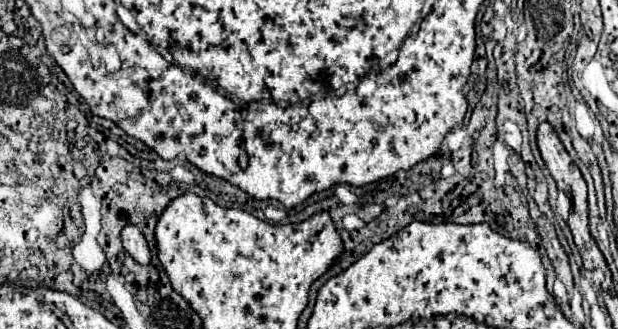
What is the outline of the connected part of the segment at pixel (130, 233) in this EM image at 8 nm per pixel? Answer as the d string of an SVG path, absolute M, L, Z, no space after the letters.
M125 226L121 232L121 240L125 250L133 256L133 260L137 260L139 264L149 264L151 262L151 250L149 244L145 240L145 236L141 234L141 230L137 230L135 226Z

